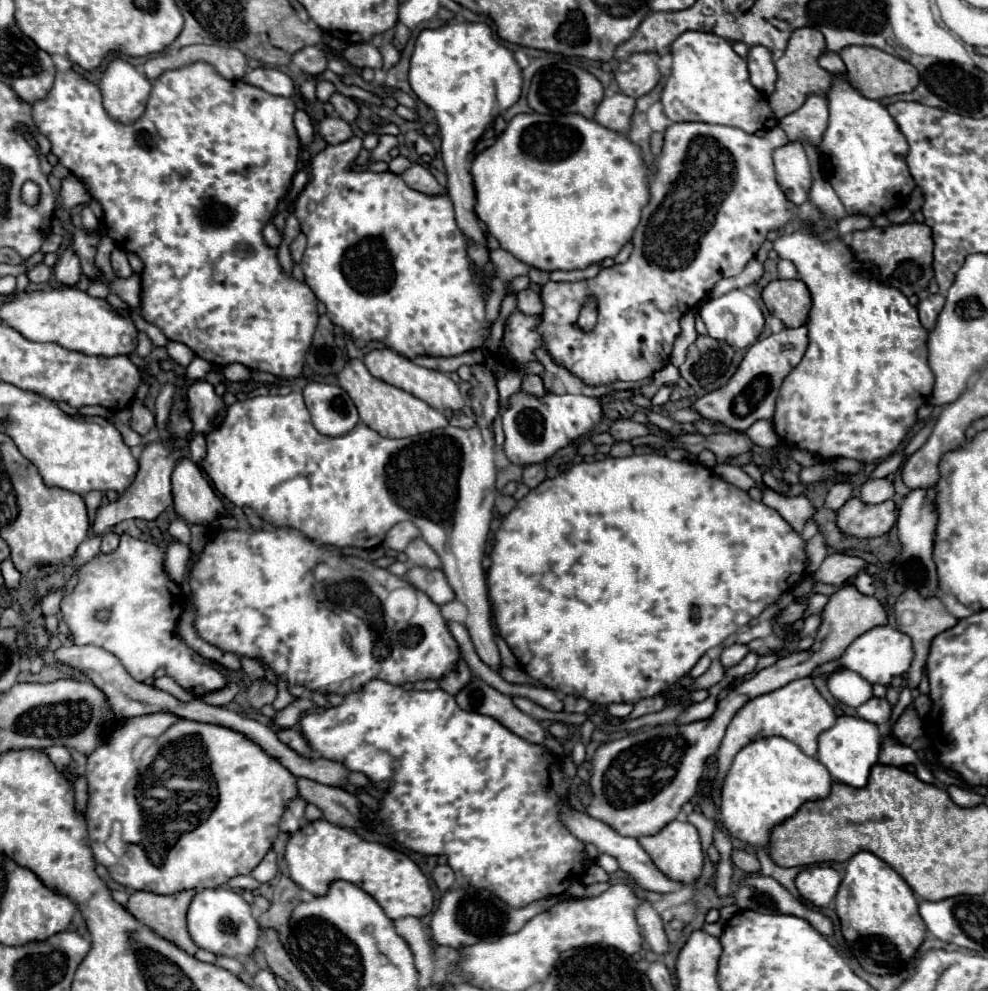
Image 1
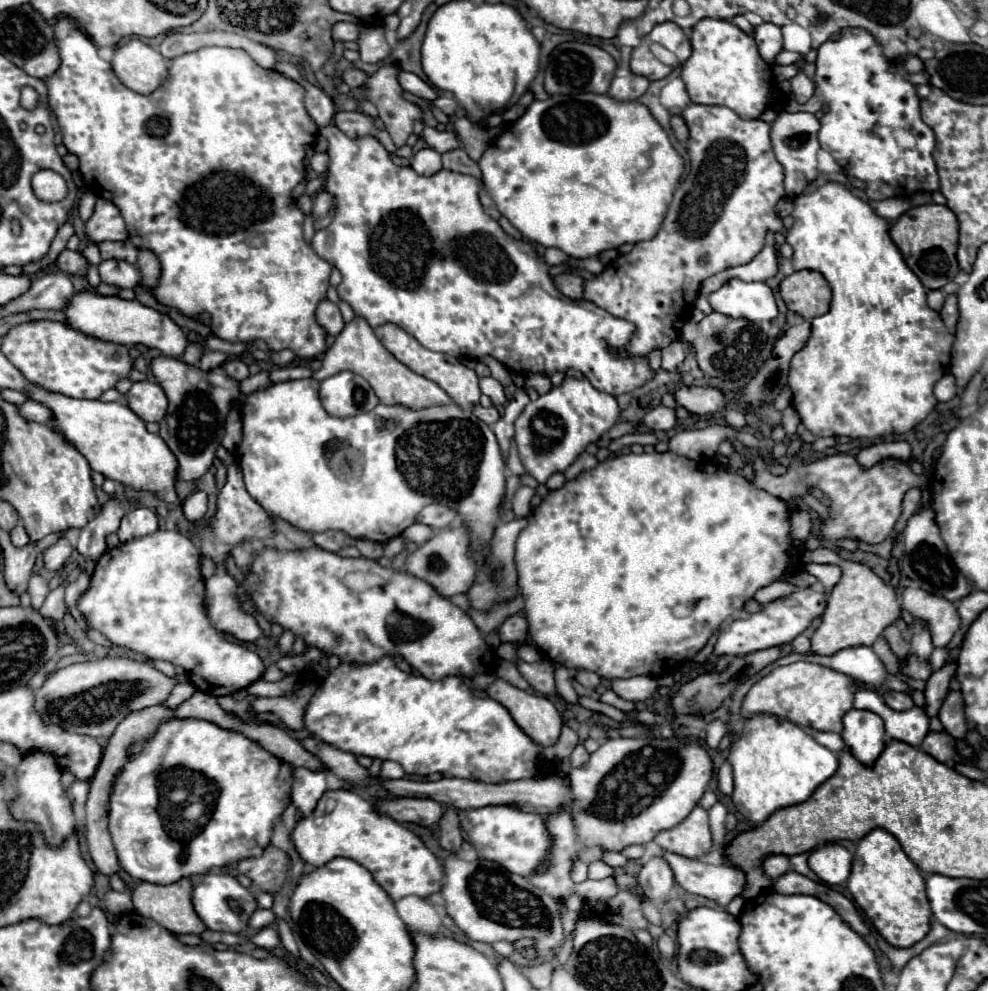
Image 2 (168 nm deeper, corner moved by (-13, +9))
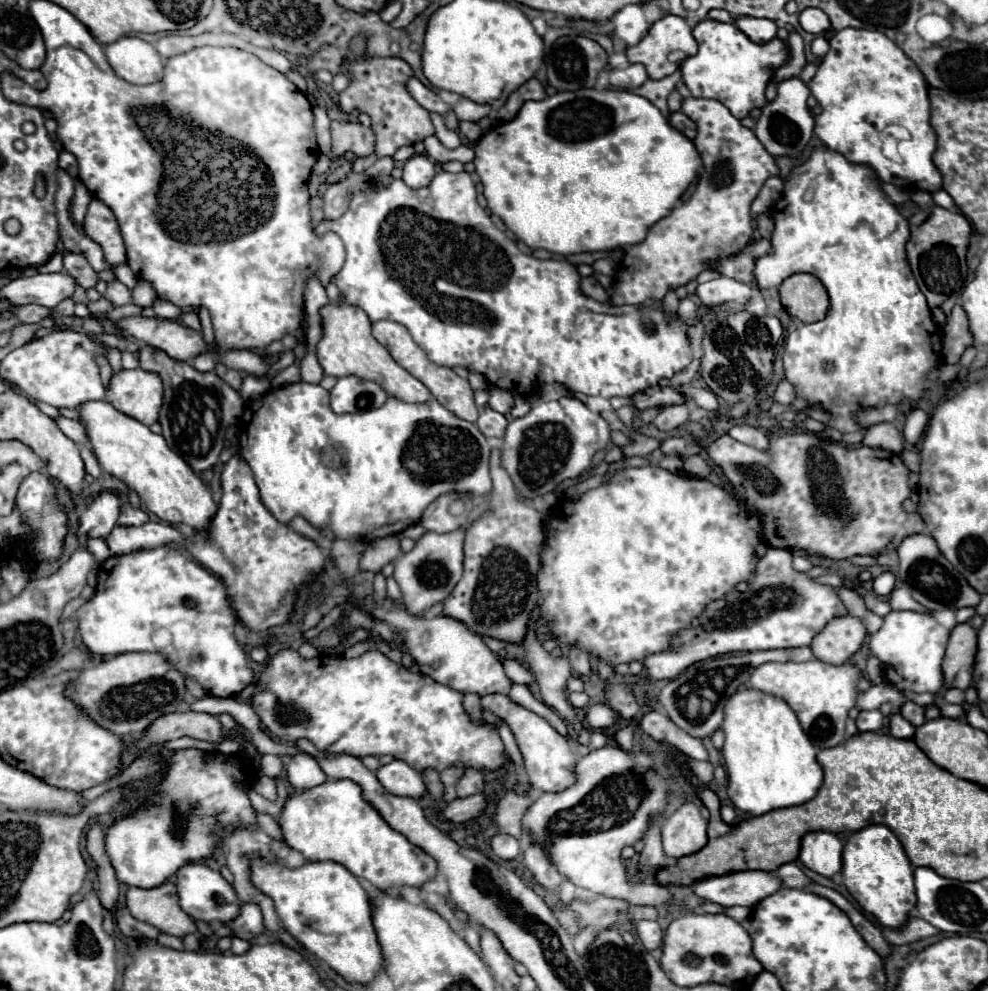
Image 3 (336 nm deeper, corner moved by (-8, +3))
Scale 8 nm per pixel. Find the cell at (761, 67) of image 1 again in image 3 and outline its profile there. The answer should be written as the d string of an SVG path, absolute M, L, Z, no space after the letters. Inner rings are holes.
M737 18L735 26L755 44L767 44L777 34L775 22L767 18Z

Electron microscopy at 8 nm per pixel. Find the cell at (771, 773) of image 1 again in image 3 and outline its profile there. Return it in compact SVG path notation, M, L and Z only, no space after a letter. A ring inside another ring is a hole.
M743 686L727 700L721 728L725 732L721 756L727 770L727 794L737 810L761 816L777 808L805 804L817 794L823 782L817 750L783 700Z

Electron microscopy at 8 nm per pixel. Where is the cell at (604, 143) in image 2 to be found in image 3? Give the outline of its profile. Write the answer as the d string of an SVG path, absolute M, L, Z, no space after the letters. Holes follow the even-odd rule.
M595 88L557 92L539 102L529 100L515 120L497 124L477 140L473 162L489 210L529 248L543 248L561 256L643 242L647 230L671 214L673 204L701 166L693 142L673 130L649 100L623 90L599 92ZM615 128L623 128L623 152L617 152L615 142L611 142Z

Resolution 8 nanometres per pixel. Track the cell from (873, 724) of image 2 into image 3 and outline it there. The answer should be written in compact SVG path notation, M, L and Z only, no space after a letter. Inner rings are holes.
M871 710L871 712L859 712L855 724L857 732L881 732L885 720L879 710Z

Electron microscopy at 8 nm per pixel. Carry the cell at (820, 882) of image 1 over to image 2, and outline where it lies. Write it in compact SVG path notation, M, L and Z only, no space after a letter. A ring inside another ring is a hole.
M826 842L814 848L808 856L808 866L826 884L842 884L850 876L852 854L838 842Z

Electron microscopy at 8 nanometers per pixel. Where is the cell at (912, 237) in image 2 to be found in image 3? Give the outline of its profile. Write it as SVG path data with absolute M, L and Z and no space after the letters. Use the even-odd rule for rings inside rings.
M931 206L911 216L909 228L911 228L911 236L907 240L905 250L907 250L907 262L911 266L911 272L921 292L925 294L927 304L931 308L941 306L947 294L959 292L965 284L965 278L967 278L965 254L967 254L971 224L959 212L951 212L941 206Z

